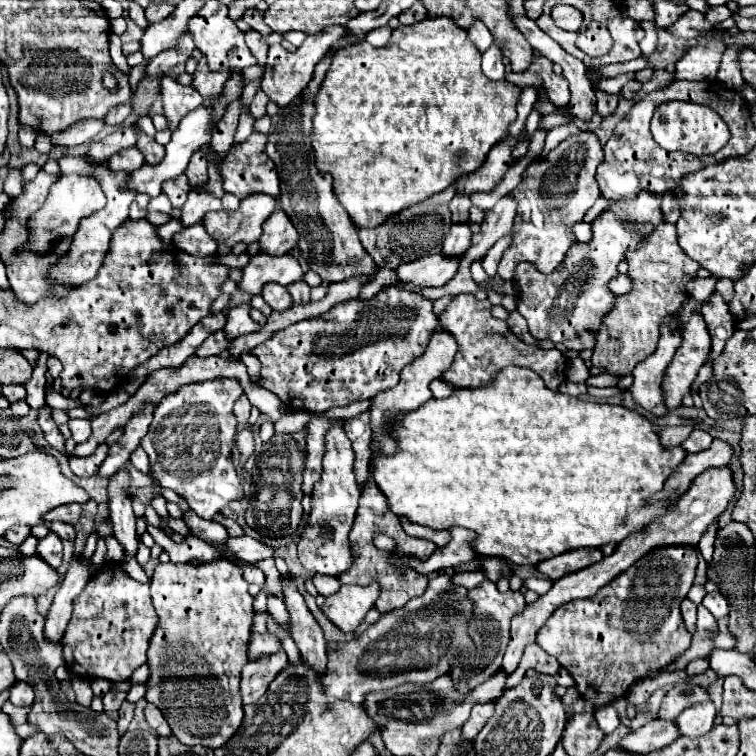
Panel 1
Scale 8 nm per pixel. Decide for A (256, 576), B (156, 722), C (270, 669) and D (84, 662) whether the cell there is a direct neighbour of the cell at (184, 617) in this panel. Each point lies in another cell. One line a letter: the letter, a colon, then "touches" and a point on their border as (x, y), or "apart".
A: touches (243, 576)
B: touches (162, 714)
C: touches (239, 680)
D: touches (157, 622)

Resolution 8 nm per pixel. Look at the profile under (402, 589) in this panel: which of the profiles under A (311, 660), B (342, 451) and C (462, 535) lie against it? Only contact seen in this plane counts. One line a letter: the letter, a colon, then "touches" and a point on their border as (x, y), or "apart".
A: apart
B: touches (349, 532)
C: touches (408, 565)

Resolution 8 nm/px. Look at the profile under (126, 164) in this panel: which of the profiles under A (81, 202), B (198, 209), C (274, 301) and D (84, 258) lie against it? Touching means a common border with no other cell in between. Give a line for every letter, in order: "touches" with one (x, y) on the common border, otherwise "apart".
A: apart
B: apart
C: apart
D: touches (116, 171)

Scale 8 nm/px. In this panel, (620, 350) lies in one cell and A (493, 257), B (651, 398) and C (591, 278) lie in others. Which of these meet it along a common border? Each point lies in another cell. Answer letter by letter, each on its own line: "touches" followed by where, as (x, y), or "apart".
A: apart
B: touches (655, 348)
C: touches (601, 322)

